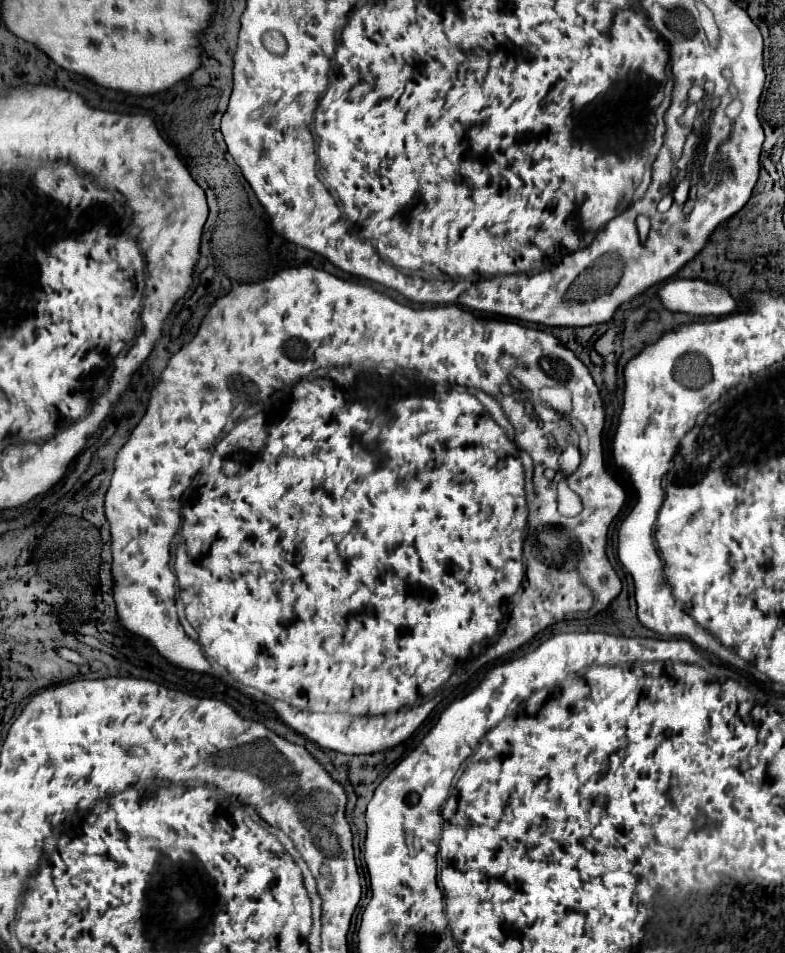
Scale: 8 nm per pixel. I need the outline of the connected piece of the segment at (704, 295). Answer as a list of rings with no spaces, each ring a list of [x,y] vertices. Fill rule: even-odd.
[[[671,280],[659,288],[657,296],[667,310],[693,316],[727,316],[739,308],[723,286],[703,280]]]

